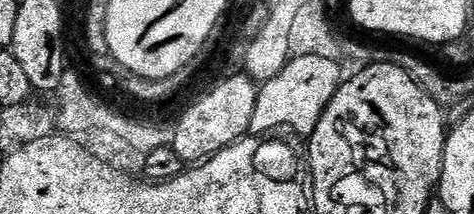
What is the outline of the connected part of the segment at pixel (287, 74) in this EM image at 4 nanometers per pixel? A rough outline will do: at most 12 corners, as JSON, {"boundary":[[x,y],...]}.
{"boundary":[[296,54],[259,87],[252,128],[314,131],[344,82],[338,62]]}

